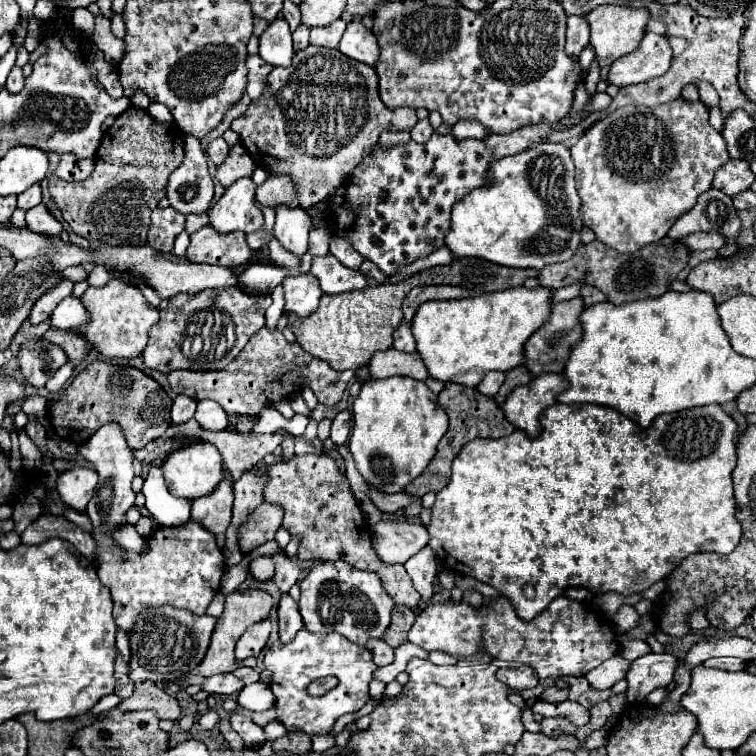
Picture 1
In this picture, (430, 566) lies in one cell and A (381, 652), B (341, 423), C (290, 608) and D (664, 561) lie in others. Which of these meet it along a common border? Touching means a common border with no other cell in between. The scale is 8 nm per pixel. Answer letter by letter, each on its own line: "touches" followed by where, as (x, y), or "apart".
A: apart
B: apart
C: apart
D: touches (434, 552)

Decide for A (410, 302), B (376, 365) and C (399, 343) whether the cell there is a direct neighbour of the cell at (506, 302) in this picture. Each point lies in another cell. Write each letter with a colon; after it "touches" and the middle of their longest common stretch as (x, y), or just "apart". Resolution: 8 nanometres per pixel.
A: touches (436, 299)
B: touches (423, 363)
C: touches (413, 337)

